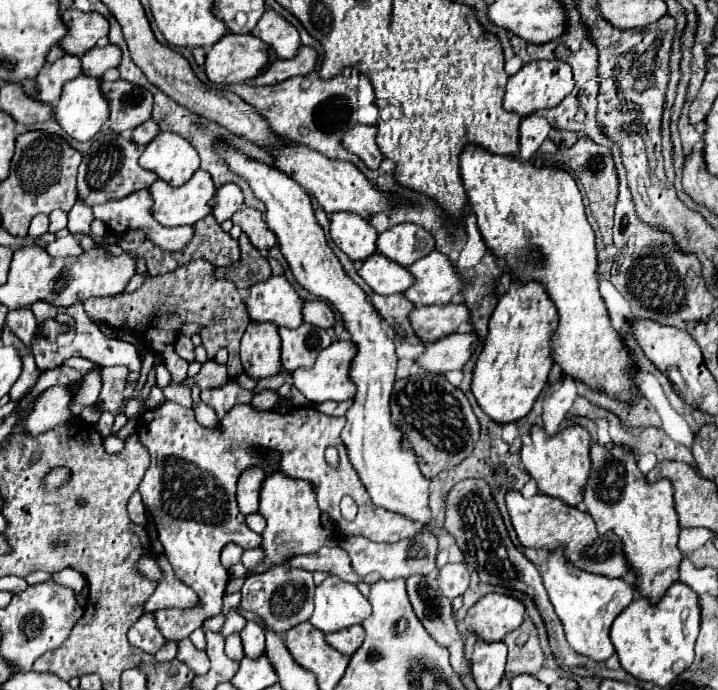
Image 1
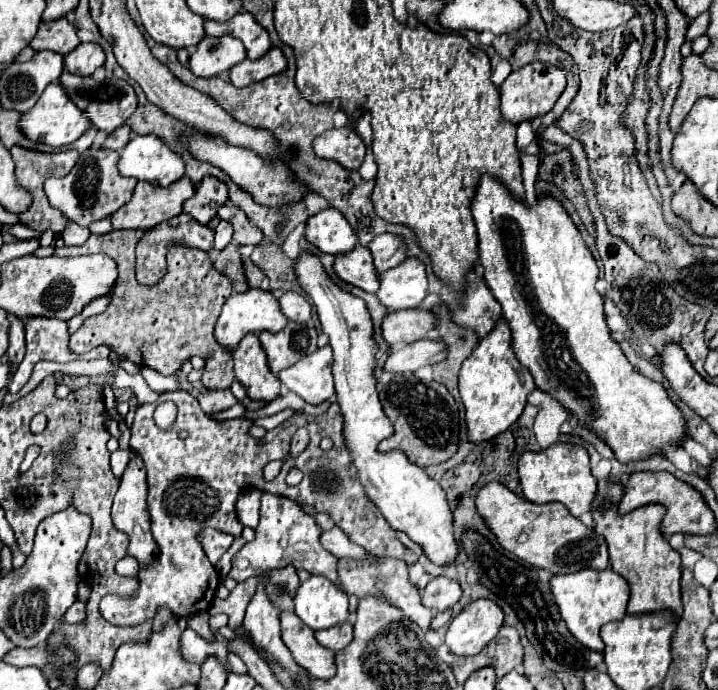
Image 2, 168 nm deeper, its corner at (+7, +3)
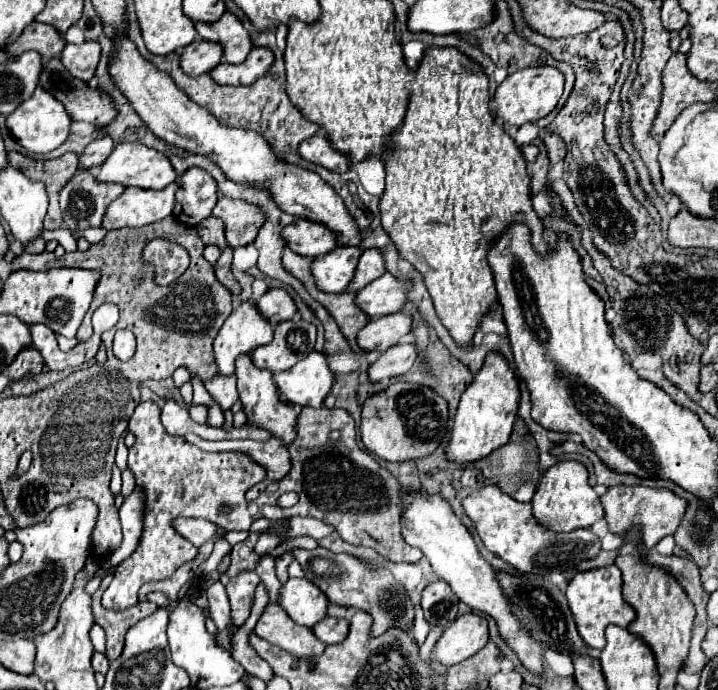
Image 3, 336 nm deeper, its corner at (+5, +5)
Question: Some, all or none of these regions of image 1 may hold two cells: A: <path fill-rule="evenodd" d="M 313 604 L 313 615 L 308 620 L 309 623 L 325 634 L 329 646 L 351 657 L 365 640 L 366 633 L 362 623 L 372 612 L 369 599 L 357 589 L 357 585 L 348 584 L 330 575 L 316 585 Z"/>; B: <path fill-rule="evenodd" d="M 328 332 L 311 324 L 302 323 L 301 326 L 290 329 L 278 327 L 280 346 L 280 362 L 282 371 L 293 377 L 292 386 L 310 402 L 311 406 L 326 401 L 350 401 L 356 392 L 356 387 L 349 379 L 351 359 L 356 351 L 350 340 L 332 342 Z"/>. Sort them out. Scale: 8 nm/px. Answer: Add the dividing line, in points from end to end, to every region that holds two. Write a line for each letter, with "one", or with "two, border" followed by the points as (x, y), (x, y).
A: two, border (361, 625), (349, 625), (343, 629), (330, 631), (325, 634)
B: two, border (332, 342), (316, 356), (311, 365), (299, 367), (289, 374)

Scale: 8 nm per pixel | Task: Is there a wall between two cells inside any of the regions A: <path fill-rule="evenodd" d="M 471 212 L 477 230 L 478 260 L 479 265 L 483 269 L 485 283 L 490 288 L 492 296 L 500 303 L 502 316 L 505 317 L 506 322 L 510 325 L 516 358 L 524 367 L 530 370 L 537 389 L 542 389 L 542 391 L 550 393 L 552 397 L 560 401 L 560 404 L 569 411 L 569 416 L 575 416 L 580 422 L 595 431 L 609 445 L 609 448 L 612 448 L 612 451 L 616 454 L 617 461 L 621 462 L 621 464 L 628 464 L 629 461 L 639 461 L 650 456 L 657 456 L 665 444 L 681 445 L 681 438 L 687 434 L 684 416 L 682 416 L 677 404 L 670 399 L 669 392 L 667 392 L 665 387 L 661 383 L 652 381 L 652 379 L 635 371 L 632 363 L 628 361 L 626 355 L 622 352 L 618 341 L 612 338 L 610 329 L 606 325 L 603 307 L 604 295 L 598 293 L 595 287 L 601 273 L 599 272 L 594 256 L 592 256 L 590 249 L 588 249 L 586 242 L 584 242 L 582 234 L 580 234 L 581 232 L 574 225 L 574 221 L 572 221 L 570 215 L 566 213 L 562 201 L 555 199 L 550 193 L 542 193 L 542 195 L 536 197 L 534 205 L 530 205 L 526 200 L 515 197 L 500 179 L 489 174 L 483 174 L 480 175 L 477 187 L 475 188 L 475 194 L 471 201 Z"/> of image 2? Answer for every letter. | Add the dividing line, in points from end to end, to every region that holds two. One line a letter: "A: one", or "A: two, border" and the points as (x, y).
A: one

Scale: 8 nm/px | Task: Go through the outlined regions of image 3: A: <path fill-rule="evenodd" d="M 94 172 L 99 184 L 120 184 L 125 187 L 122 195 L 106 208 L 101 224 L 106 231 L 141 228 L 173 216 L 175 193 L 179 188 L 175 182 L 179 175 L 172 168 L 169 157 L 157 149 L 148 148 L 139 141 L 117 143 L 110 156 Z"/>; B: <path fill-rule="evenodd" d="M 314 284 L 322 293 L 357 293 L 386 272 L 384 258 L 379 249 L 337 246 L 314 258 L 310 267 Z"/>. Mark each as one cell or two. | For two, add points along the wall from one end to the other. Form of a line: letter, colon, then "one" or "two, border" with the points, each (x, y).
A: two, border (174, 182), (172, 181), (159, 189), (133, 186), (125, 188)
B: two, border (363, 249), (354, 266), (353, 274), (343, 291)

